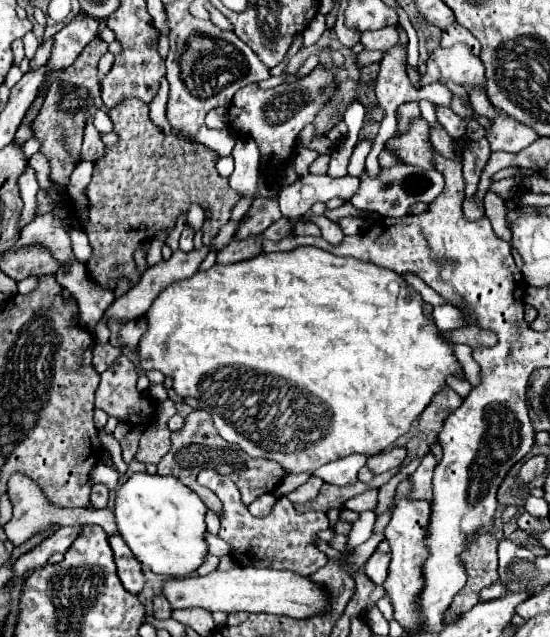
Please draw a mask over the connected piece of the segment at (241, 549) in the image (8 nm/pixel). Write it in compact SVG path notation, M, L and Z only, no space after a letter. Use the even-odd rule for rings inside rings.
M202 470L198 474L198 484L210 488L222 502L220 512L220 532L218 538L232 546L232 558L246 566L290 570L296 574L314 574L318 568L328 564L328 556L318 550L318 532L330 526L328 516L304 516L298 514L288 498L278 498L272 512L264 518L256 518L244 506L236 484L216 470Z

